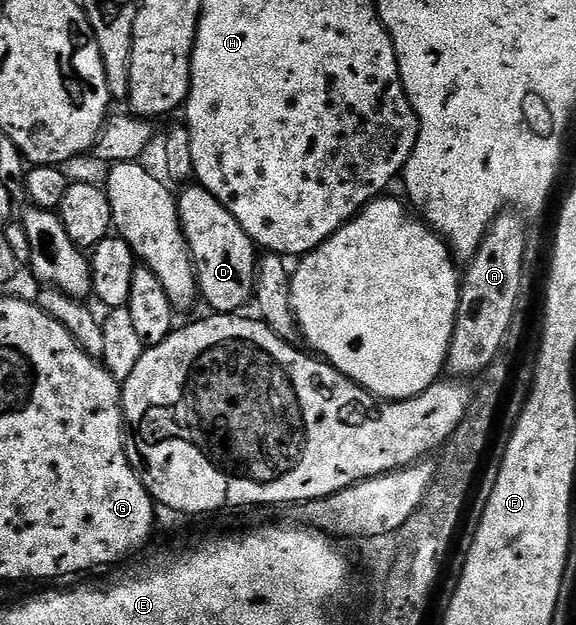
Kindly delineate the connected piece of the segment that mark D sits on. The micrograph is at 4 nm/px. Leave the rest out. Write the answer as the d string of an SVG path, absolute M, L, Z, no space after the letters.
M200 185L186 186L177 195L177 212L181 228L197 269L197 290L202 300L209 302L208 310L222 315L231 315L242 310L245 302L254 298L253 282L257 279L258 248L253 239L227 213L223 204Z

